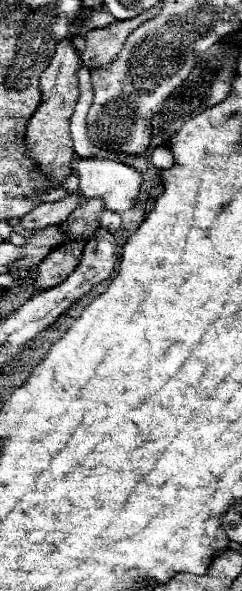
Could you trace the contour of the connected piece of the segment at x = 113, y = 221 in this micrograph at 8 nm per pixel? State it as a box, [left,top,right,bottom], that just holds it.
[100,210,122,232]

